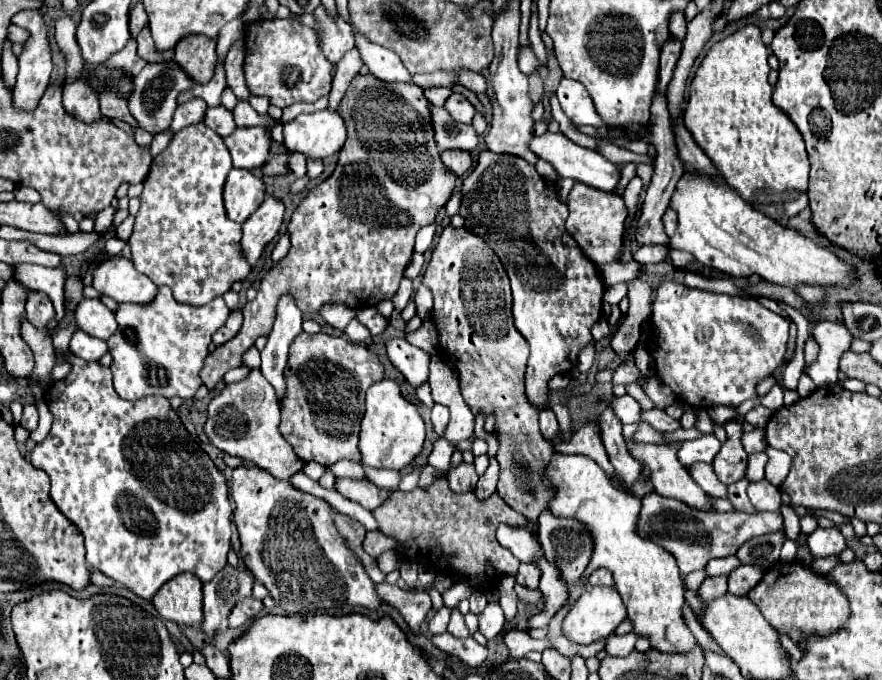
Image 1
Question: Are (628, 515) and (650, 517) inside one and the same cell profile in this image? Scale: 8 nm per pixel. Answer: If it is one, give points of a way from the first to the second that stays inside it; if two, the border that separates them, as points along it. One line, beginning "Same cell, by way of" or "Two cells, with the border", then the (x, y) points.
Two cells, with the border (641, 498), (642, 510), (640, 511), (638, 525), (639, 534), (653, 541), (656, 545), (661, 545), (676, 558), (678, 565)

